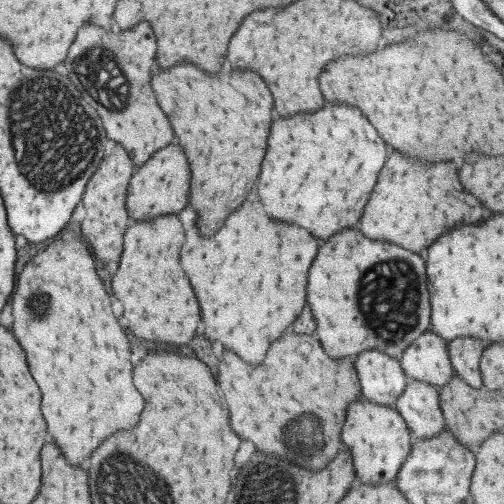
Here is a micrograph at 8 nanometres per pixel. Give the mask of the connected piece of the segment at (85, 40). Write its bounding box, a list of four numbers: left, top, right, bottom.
[64,22,174,166]

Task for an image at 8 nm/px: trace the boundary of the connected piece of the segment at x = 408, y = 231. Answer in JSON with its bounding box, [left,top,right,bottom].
[360,152,488,254]

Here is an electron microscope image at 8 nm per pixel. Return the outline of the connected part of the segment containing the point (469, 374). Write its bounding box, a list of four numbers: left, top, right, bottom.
[448,336,484,388]

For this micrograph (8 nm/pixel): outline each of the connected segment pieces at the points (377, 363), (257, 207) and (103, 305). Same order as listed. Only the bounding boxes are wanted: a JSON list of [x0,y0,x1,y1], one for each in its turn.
[[354,350,407,408],[180,196,318,366],[12,237,144,464]]

